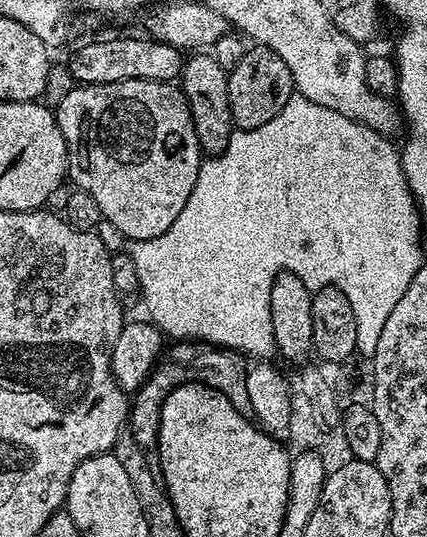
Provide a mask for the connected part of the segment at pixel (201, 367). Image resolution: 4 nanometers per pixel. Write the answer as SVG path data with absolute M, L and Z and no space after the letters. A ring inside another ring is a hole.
M177 341L173 348L164 352L163 358L154 366L146 377L144 385L132 396L127 420L127 430L135 437L139 449L146 455L149 464L159 464L159 437L156 432L157 423L161 419L161 410L167 397L177 387L185 383L202 383L227 397L239 413L252 416L250 394L247 393L247 377L250 364L240 351L231 351L228 347L206 345L201 341Z

